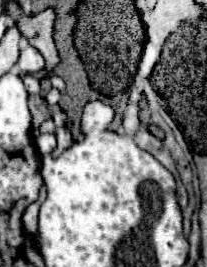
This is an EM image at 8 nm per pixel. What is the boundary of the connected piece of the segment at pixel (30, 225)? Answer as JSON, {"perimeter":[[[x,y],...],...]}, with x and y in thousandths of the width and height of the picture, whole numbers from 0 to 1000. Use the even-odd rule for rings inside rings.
{"perimeter":[[[203,700],[203,715],[193,715],[193,745],[184,745],[174,760],[155,760],[155,768],[126,783],[116,813],[106,813],[126,873],[155,873],[155,880],[164,880],[164,873],[184,865],[184,783],[193,783],[193,768],[203,768],[213,745],[222,745],[222,715],[213,715],[213,700]]]}

